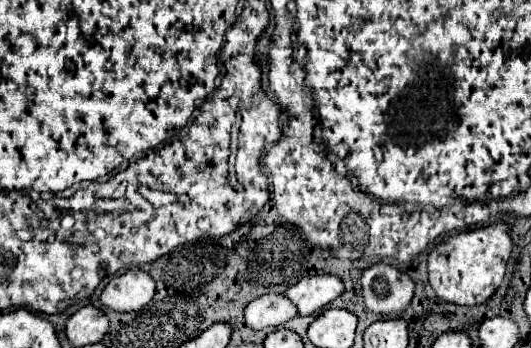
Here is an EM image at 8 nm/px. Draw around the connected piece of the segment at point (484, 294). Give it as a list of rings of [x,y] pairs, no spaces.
[[[507,223],[487,225],[475,231],[449,235],[445,241],[443,251],[437,251],[437,245],[429,251],[427,269],[429,269],[429,283],[435,293],[455,305],[479,305],[485,303],[501,285],[505,275],[505,265],[511,255],[511,227]]]

